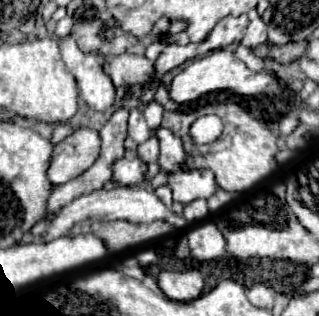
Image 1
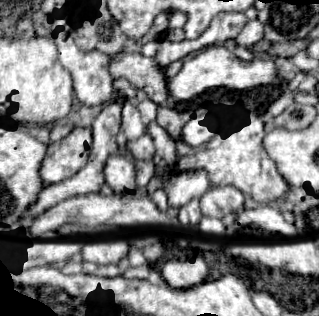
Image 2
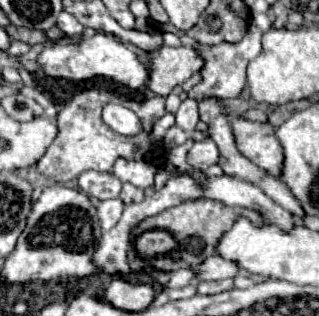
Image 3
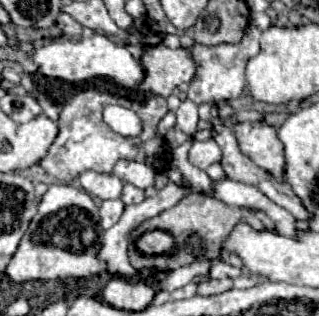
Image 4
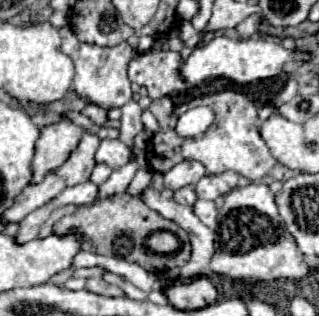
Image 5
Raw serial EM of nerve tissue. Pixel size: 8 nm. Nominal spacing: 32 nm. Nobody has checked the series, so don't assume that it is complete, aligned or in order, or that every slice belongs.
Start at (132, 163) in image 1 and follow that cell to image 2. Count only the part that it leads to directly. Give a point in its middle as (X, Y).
(122, 176)

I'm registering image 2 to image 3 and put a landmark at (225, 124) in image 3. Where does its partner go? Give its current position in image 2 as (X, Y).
(95, 136)

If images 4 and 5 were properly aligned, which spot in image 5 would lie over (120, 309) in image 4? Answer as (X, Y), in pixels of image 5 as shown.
(198, 309)

